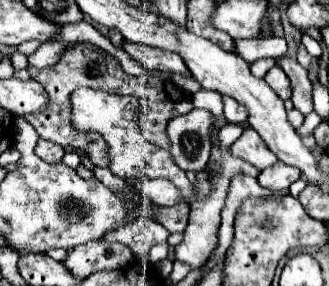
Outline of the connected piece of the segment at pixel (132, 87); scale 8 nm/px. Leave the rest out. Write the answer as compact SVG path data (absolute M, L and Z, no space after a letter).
M88 42L76 44L72 50L68 50L60 58L60 62L56 66L50 66L50 68L28 66L28 72L30 72L30 78L40 82L44 86L44 90L48 92L48 110L44 114L38 114L38 116L44 116L44 118L28 118L28 122L36 128L36 132L44 140L52 140L60 146L72 146L72 148L78 148L78 150L86 150L90 154L90 160L96 166L108 166L108 156L104 154L106 142L104 142L104 138L100 138L100 134L94 134L94 138L92 138L92 134L80 134L72 126L70 94L72 94L74 88L88 86L88 88L96 88L96 90L104 90L104 92L112 92L112 94L132 94L132 96L136 96L140 100L140 116L138 116L140 130L152 144L156 144L156 128L158 128L156 126L156 112L166 112L164 110L166 108L164 106L166 104L166 92L168 92L168 120L172 120L178 114L186 114L194 108L190 96L180 86L176 86L170 78L164 78L164 76L128 76L120 68L120 62L116 58L112 58L110 54L102 52L98 46L88 44Z

